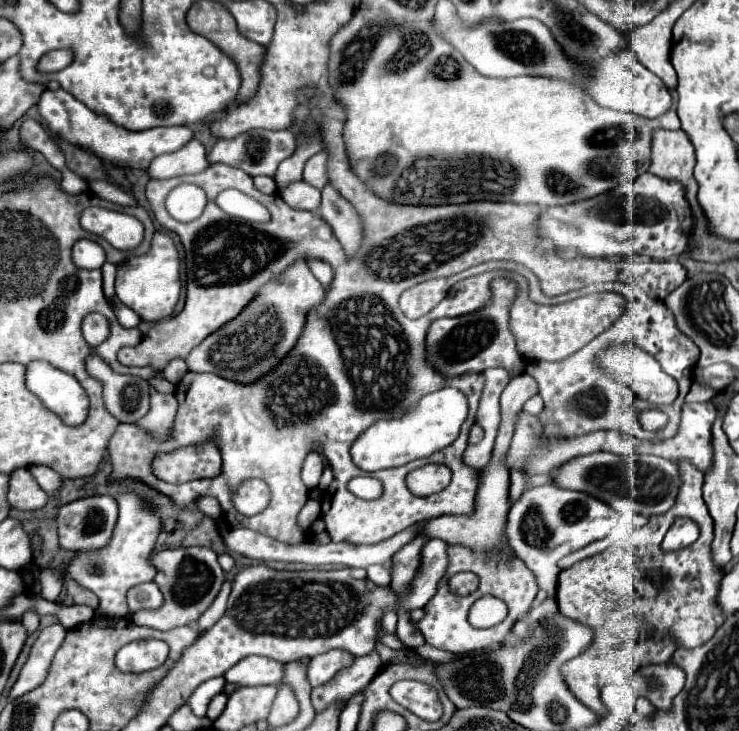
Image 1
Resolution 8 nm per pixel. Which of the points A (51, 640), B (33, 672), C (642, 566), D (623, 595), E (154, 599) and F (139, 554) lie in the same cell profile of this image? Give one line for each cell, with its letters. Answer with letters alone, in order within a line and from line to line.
A B
C D
E
F

